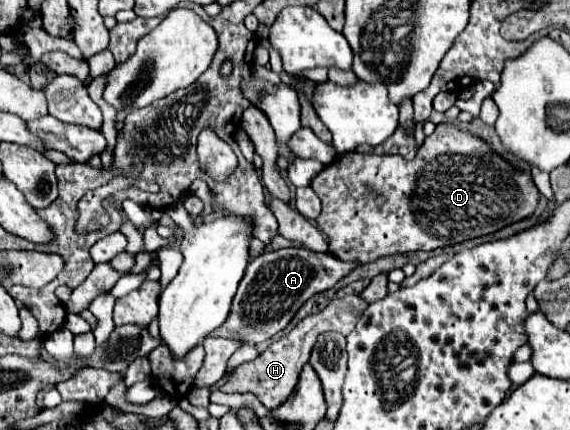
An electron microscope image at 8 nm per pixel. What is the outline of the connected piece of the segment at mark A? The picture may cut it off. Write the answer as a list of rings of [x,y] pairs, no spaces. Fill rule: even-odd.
[[[284,248],[264,252],[250,262],[250,270],[246,270],[234,296],[230,316],[210,336],[230,338],[242,344],[264,342],[282,332],[308,298],[332,288],[356,266],[358,264],[354,262],[340,262],[332,254],[316,254],[308,248]]]

